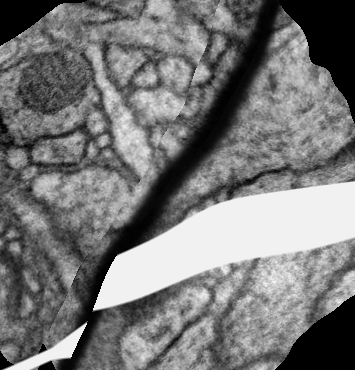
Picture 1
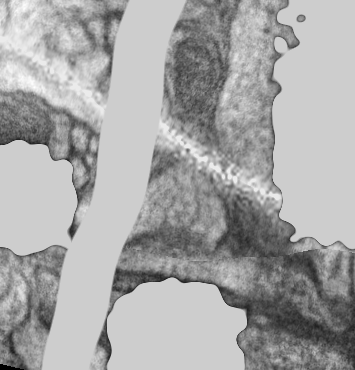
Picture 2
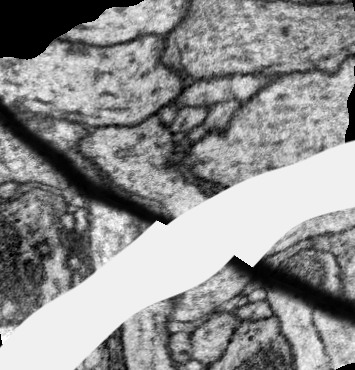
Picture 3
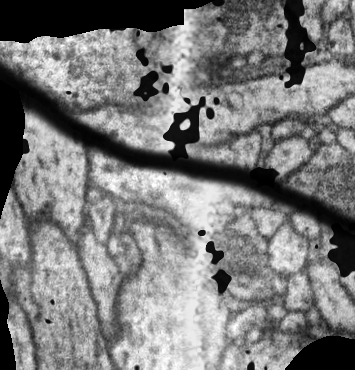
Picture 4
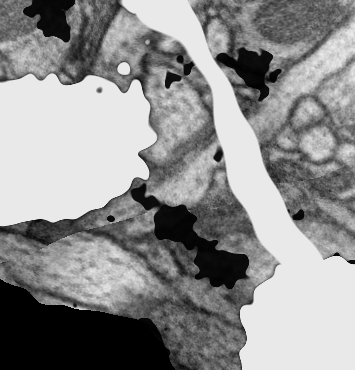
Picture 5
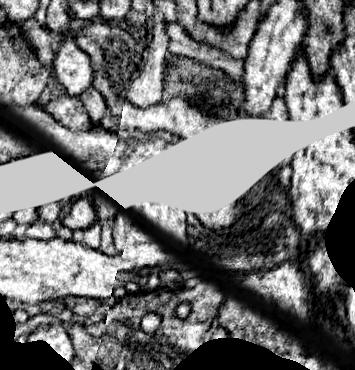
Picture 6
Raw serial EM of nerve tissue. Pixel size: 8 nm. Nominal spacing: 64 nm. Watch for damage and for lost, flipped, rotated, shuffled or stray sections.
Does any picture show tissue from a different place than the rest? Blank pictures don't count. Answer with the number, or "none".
none

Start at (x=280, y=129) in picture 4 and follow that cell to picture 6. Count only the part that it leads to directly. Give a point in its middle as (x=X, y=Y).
(x=91, y=239)

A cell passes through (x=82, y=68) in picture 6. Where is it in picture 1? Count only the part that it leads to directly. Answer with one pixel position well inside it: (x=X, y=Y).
(x=147, y=107)

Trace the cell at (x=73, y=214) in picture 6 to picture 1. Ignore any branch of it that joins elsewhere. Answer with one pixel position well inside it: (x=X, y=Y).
(x=69, y=150)

